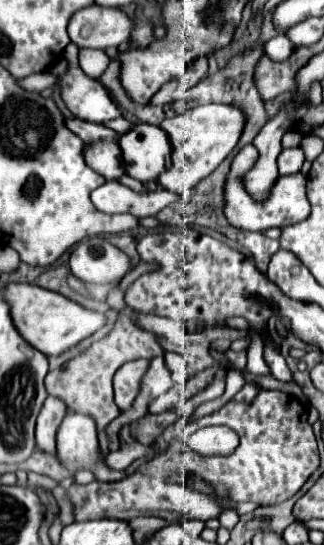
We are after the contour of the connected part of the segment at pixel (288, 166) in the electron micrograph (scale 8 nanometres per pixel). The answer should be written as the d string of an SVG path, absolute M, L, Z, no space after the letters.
M300 148L284 150L284 154L280 156L280 176L300 172L302 164L304 164L304 152Z

